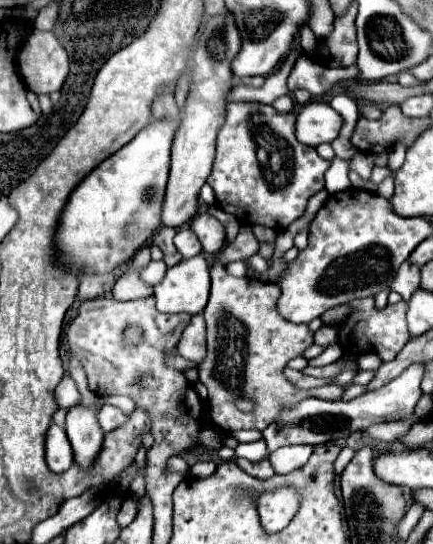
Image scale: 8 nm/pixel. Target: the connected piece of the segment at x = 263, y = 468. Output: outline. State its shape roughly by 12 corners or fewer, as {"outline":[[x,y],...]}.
{"outline":[[236,458],[246,474],[270,478],[274,474],[268,460],[250,462]]}

